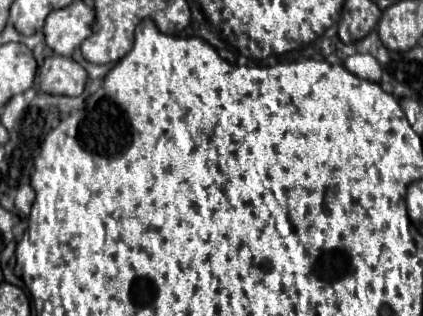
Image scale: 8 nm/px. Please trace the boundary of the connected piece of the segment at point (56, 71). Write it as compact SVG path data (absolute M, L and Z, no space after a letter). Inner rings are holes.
M50 56L38 70L40 88L48 94L80 96L88 80L86 70L68 56Z

